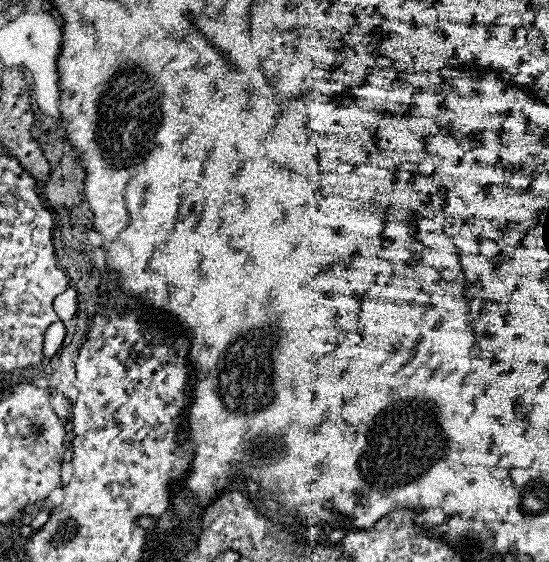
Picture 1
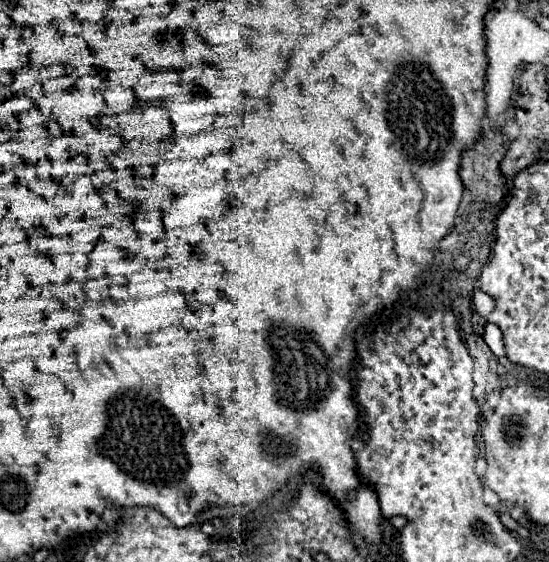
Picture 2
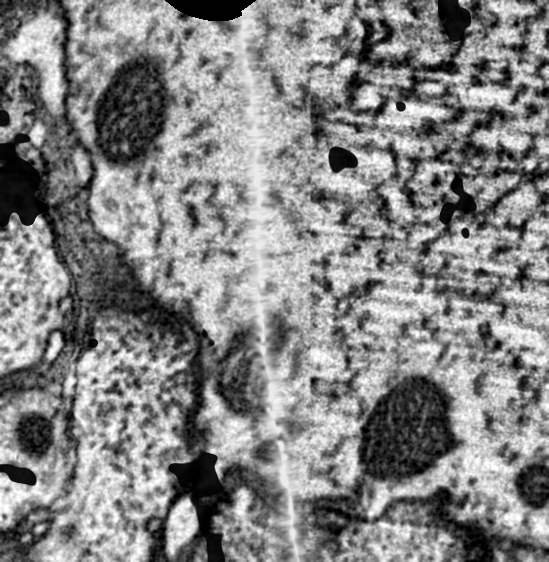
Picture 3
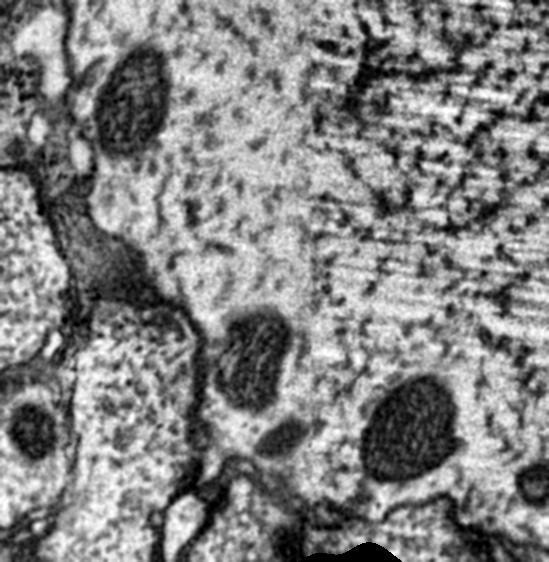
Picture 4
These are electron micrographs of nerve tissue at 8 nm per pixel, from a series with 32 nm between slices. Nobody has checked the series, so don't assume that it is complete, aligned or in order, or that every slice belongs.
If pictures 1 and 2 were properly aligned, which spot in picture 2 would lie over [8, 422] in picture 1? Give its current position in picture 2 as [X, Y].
[540, 422]

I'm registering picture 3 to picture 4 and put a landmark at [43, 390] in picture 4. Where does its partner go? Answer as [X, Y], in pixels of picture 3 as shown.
[44, 394]

